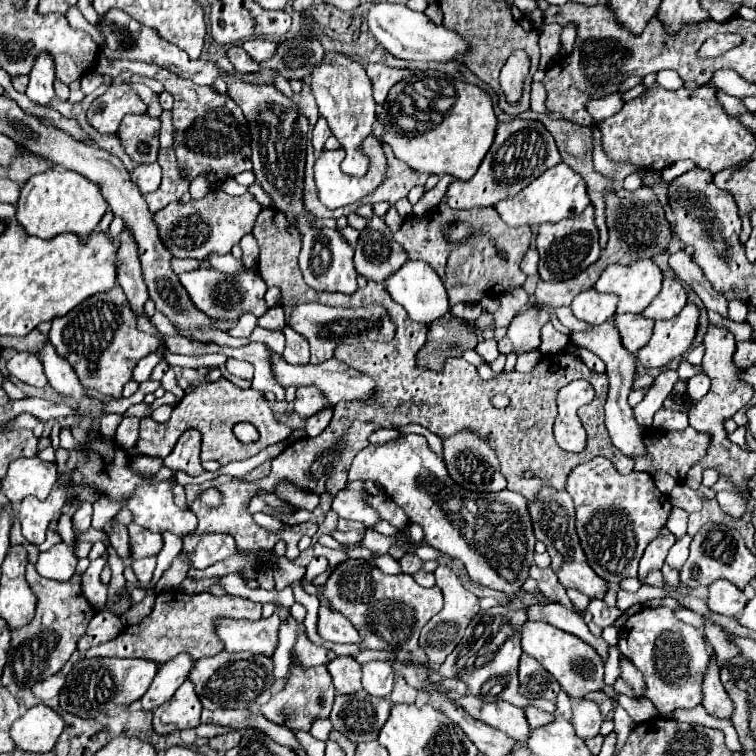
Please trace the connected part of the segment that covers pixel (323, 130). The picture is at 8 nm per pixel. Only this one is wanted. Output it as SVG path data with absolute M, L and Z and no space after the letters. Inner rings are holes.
M319 117L317 125L315 125L315 129L313 129L313 139L311 139L311 143L313 143L313 147L315 147L317 153L323 151L323 145L325 145L325 141L327 141L329 135L331 135L331 133L329 133L329 125L325 125L325 119Z

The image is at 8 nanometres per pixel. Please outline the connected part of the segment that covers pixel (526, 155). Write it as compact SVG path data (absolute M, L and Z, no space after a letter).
M513 119L509 123L499 123L495 131L495 141L481 161L477 173L469 181L453 181L447 189L447 205L453 209L473 209L473 207L493 207L497 201L515 197L533 179L537 179L547 169L561 163L555 141L551 133L539 121Z

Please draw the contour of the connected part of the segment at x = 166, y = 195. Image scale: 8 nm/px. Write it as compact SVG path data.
M173 147L159 149L157 163L163 169L163 181L161 181L157 191L145 195L149 211L159 211L159 209L167 207L169 203L179 201L181 195L189 191L189 181L185 179L185 175L177 167L177 157L175 157L175 149Z

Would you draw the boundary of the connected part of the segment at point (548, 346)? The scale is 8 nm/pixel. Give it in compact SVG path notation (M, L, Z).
M545 323L541 333L543 333L543 335L541 335L541 339L543 339L541 351L543 351L545 355L559 353L559 351L561 351L563 347L567 347L567 343L569 343L569 337L563 335L563 333L559 333L559 331L555 331L555 327L553 327L551 323Z

